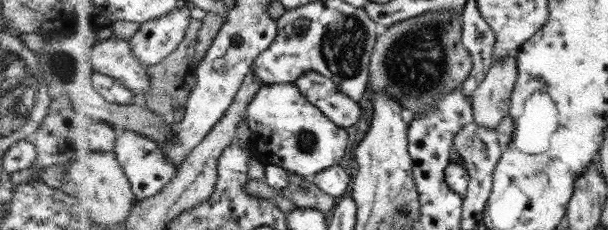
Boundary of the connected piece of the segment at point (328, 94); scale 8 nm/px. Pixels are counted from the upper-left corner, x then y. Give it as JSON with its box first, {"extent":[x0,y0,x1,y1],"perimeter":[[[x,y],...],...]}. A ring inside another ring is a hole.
{"extent":[296,71,362,130],"perimeter":[[[312,71],[305,74],[296,84],[340,128],[352,130],[360,120],[362,108],[358,101],[342,92],[339,85],[329,77]]]}

